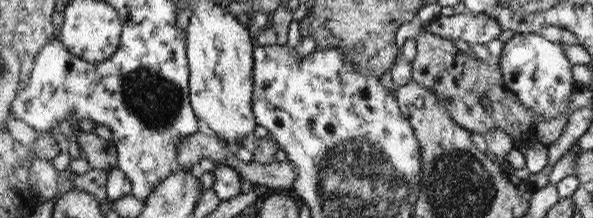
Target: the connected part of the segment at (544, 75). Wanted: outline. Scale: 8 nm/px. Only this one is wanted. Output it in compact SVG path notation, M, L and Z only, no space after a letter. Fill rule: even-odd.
M539 32L516 34L502 49L499 62L505 77L505 86L539 117L539 121L550 121L552 118L568 115L568 97L570 91L573 94L576 89L572 89L572 65L566 57L566 51L560 42L547 41Z

